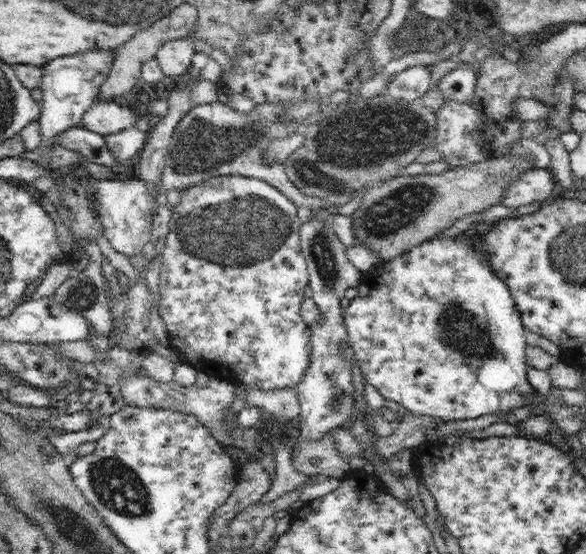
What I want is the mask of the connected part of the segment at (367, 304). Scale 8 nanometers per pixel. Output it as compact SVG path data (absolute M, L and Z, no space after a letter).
M452 237L452 239L430 239L414 249L410 249L408 253L404 253L402 257L392 259L390 263L380 263L376 265L364 279L362 291L358 293L358 297L350 299L350 307L344 311L344 323L348 327L348 335L350 335L350 347L356 355L356 363L362 369L362 375L382 393L382 397L386 397L386 401L396 401L400 405L404 405L404 409L408 409L408 413L414 413L416 417L428 417L428 419L442 419L442 421L464 421L464 419L476 419L482 415L498 415L498 413L508 413L514 411L518 407L530 407L534 413L540 411L542 399L540 395L532 389L532 385L528 383L528 355L526 355L526 327L522 325L520 313L516 309L516 303L512 299L510 289L492 273L486 255L480 249L480 243L476 243L478 247L472 247L472 237L470 243L464 241L464 237Z

